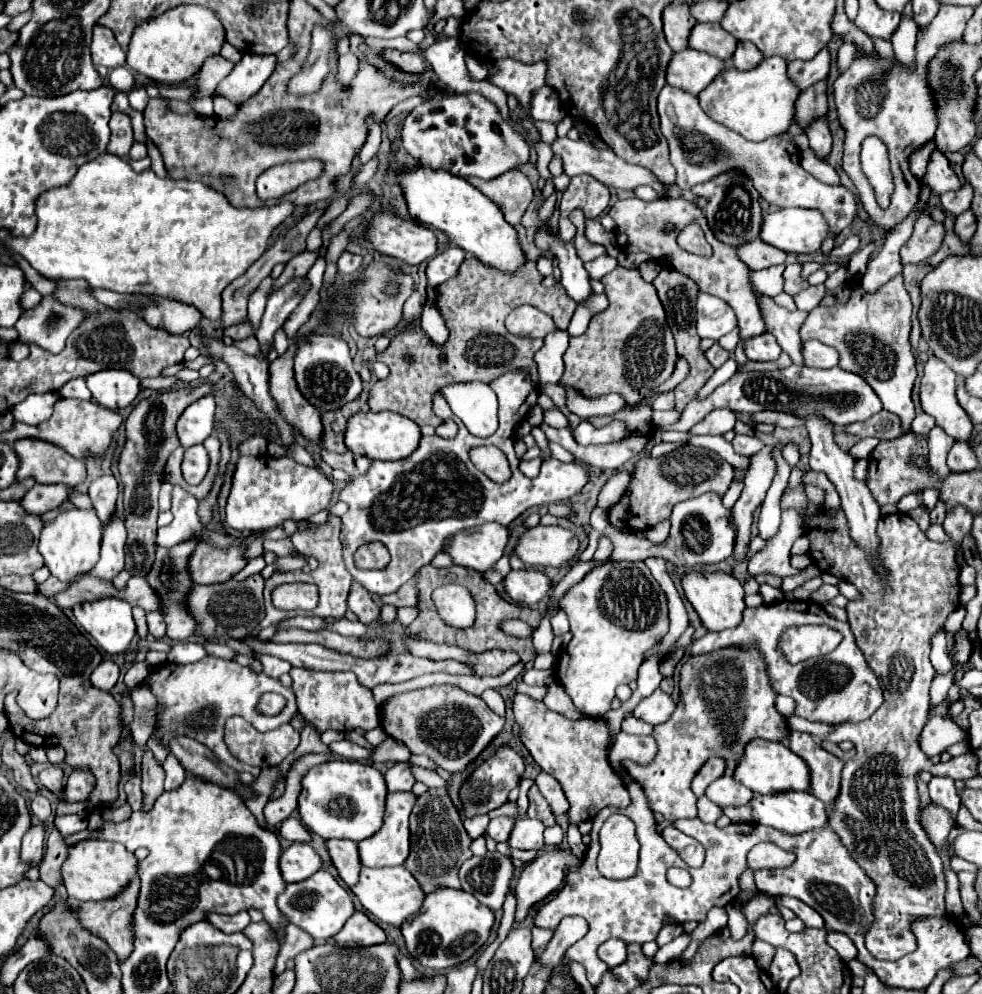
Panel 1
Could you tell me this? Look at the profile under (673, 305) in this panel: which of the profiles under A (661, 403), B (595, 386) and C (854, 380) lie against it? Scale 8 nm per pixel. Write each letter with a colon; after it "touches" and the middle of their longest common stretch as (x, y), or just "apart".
A: touches (675, 399)
B: touches (666, 318)
C: touches (688, 403)

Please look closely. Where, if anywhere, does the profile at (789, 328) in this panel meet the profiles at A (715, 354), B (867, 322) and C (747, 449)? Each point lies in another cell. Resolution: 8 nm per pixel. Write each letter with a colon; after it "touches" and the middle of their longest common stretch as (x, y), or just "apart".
A: apart
B: touches (800, 327)
C: apart

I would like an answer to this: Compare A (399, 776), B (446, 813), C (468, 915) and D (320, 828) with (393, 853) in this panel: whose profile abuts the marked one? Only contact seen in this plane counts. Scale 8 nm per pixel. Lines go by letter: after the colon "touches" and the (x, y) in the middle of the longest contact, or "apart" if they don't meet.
A: touches (400, 791)
B: touches (409, 829)
C: apart
D: touches (383, 821)

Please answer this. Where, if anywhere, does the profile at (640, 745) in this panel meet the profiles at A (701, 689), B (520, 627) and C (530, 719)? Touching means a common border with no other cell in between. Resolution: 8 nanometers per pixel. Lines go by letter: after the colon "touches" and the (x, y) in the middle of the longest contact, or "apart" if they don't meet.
A: touches (639, 763)
B: apart
C: touches (611, 766)

